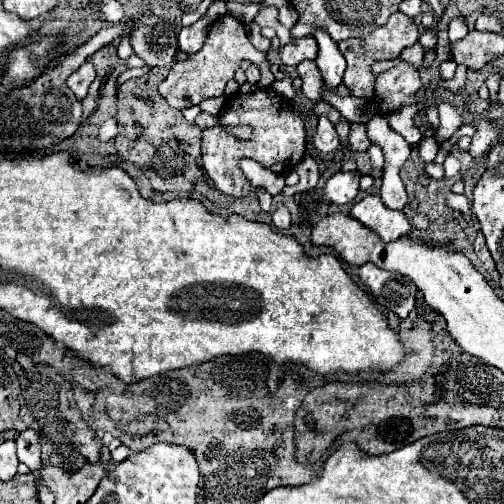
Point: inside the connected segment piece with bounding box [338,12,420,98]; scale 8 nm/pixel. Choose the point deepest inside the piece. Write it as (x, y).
(386, 42)

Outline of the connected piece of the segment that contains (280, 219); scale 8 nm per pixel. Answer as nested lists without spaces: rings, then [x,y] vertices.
[[[280,206],[272,212],[272,222],[276,228],[288,228],[290,226],[290,212],[286,206]]]

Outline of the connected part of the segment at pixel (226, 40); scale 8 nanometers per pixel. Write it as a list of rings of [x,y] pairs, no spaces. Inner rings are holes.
[[[226,14],[220,16],[218,20],[212,22],[212,28],[206,36],[204,46],[196,52],[190,54],[184,62],[176,62],[168,76],[162,80],[162,84],[158,86],[158,92],[166,98],[166,102],[176,108],[176,110],[186,110],[190,106],[200,104],[206,98],[214,98],[214,96],[224,96],[224,88],[226,82],[234,78],[234,72],[240,68],[242,60],[250,60],[252,64],[256,64],[258,68],[264,64],[267,54],[256,50],[246,34],[246,28],[242,22],[238,22],[234,16]]]

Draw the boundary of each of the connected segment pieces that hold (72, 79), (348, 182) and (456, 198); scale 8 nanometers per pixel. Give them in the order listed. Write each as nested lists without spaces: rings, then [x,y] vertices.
[[[84,62],[76,72],[72,72],[66,80],[68,88],[78,96],[78,98],[84,98],[88,94],[88,88],[94,80],[94,66],[90,62]]]
[[[338,172],[326,182],[326,186],[322,188],[322,194],[328,202],[346,206],[346,204],[354,202],[354,198],[358,194],[358,180],[360,180],[360,176],[354,172]]]
[[[448,194],[446,196],[446,204],[452,206],[454,210],[460,210],[466,217],[470,217],[470,206],[466,194]]]

